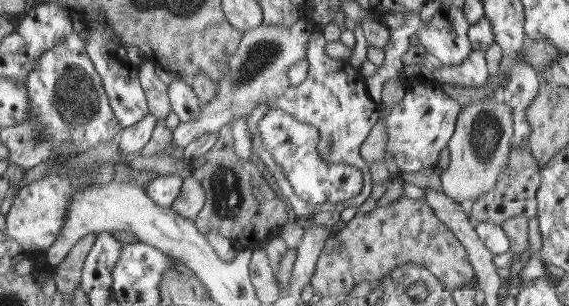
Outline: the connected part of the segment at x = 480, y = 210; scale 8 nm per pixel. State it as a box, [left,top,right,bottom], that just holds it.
[468,144,539,226]

